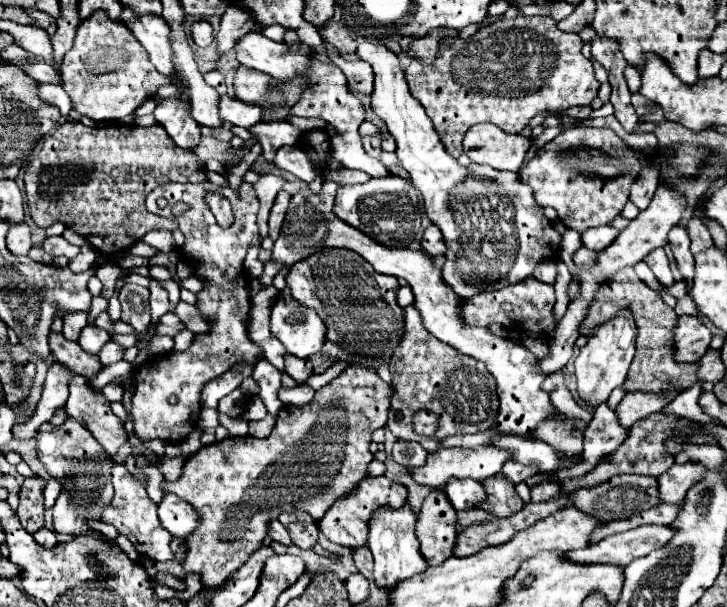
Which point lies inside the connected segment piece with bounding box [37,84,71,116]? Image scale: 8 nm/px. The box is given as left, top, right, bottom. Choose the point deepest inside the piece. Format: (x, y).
(53, 94)

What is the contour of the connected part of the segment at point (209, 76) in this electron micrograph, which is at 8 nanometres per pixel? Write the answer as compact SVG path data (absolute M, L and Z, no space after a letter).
M217 70L207 72L207 74L205 74L205 82L207 82L209 86L213 86L219 94L225 94L225 90L227 90L227 88L225 88L225 78L223 78Z

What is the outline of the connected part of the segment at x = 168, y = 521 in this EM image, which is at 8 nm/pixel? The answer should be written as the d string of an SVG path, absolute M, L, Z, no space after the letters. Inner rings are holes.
M169 494L169 496L163 496L163 500L159 504L159 520L161 520L161 526L173 538L183 540L197 530L201 518L191 504Z

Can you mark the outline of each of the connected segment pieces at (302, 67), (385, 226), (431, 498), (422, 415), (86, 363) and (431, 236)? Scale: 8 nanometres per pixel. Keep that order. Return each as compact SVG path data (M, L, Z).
M249 32L237 42L235 54L241 64L261 70L277 82L289 82L295 76L309 70L311 48L307 44L285 44L263 36L261 32Z
M397 176L371 178L369 182L355 186L339 186L333 212L339 220L347 222L349 226L357 228L359 232L367 234L387 248L407 248L415 240L415 234L421 226L417 190L411 186L409 180Z
M443 490L431 492L425 498L415 534L421 556L429 562L429 566L439 566L453 554L457 540L457 520L455 510L449 506Z
M419 410L413 419L413 428L421 436L433 436L439 428L437 416L427 410Z
M49 334L49 346L57 362L65 364L73 372L85 376L89 382L95 380L95 376L101 372L103 364L95 354L87 354L77 342L69 342L63 338L63 334Z
M433 224L425 230L423 240L421 240L421 246L423 246L423 250L425 250L429 256L439 256L439 254L445 254L445 252L447 252L443 234L441 234L441 230L437 230L437 226L433 226Z

